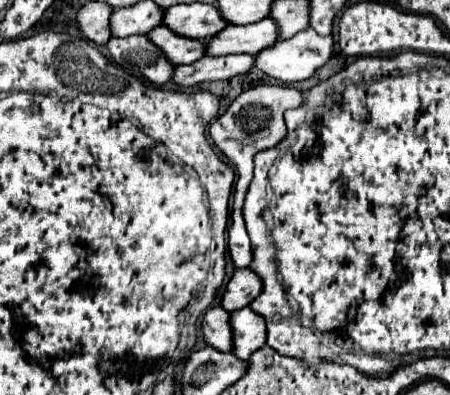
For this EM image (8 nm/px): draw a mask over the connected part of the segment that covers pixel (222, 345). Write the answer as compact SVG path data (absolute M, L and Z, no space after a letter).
M219 305L207 309L201 323L203 339L209 347L217 351L229 351L233 347L233 333L229 327L229 313Z

